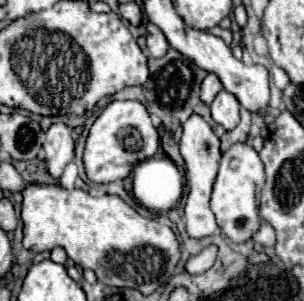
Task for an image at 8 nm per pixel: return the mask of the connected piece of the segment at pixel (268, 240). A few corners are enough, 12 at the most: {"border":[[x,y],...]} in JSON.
{"border":[[264,223],[254,241],[264,249],[274,247],[276,233]]}

